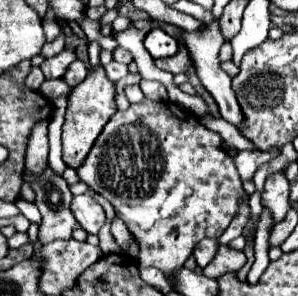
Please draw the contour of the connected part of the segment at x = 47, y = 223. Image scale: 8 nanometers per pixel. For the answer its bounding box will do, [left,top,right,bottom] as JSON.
[22,166,76,244]

